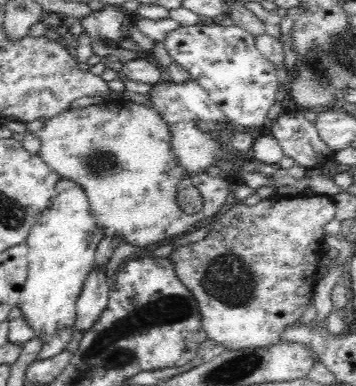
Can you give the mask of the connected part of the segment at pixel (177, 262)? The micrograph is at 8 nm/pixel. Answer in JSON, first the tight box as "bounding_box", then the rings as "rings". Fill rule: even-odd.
{"bounding_box":[169,193,336,349],"rings":[[[234,193],[221,213],[206,221],[209,233],[204,239],[177,247],[169,255],[174,272],[197,300],[201,325],[208,337],[225,349],[267,347],[281,341],[281,333],[296,323],[313,297],[319,279],[318,269],[325,255],[323,227],[336,219],[336,205],[329,196],[284,197],[273,194],[257,205],[234,201]]]}

